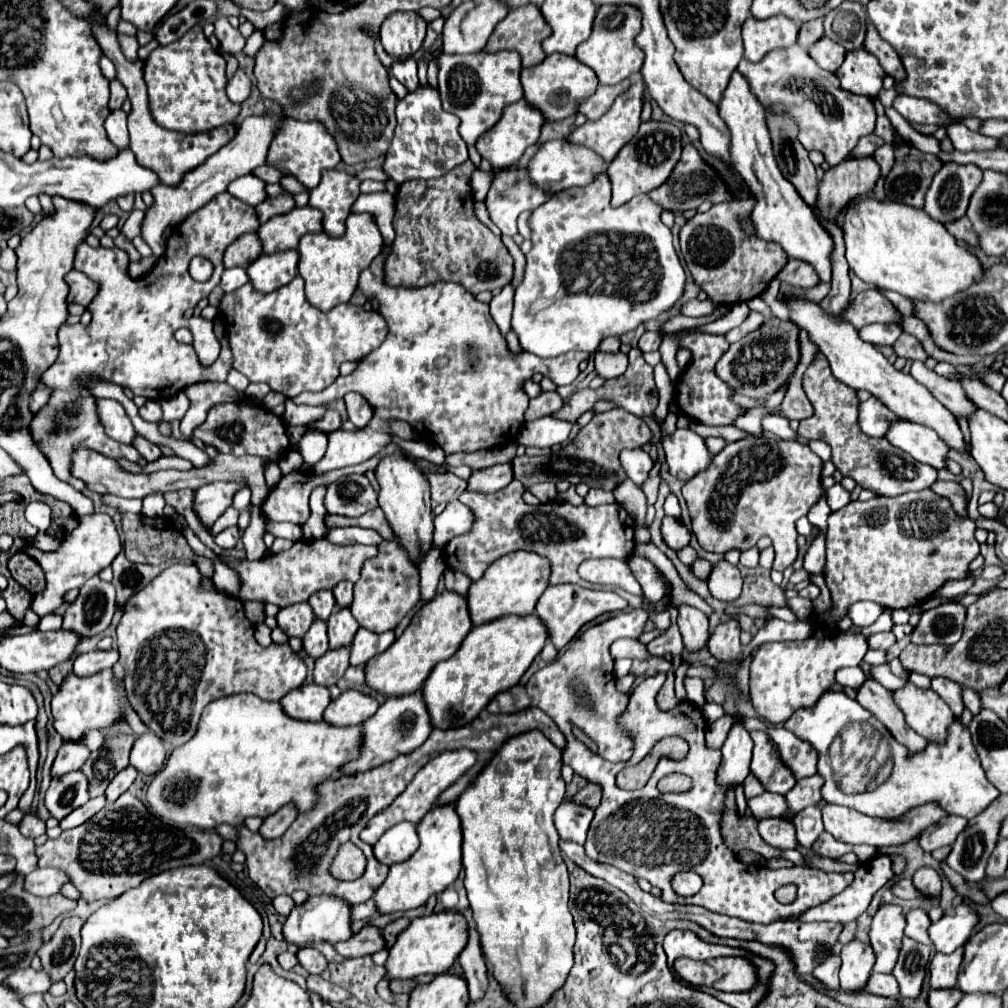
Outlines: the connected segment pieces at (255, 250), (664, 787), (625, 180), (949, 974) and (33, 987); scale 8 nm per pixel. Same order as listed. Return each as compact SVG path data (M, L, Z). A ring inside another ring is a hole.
M246 233L238 237L224 253L224 267L248 267L262 253L258 233Z
M678 773L668 775L658 783L658 791L662 791L662 793L686 793L686 791L690 791L690 787L692 787L690 777L678 775Z
M658 121L642 123L642 125L640 125L640 131L636 133L636 137L622 147L622 151L618 153L618 157L614 157L612 163L610 163L608 169L606 169L606 175L610 175L610 183L612 183L612 205L614 205L614 207L620 207L622 203L630 201L632 197L636 197L636 195L640 195L640 193L650 193L652 189L660 187L660 185L670 177L674 165L678 163L680 151L682 151L682 149L680 149L680 131L678 131L676 125L672 125L672 123L658 123ZM656 133L664 133L664 135L672 137L672 151L670 151L670 155L664 157L660 163L656 163L656 161L652 161L652 163L640 161L640 159L638 159L640 151L636 151L638 141L644 141L646 137L656 135Z
M964 947L956 949L950 955L936 953L930 963L930 987L932 989L948 989L958 981L958 969L964 957Z
M32 967L12 973L4 983L10 985L10 987L14 987L16 991L20 991L22 995L46 993L50 989L50 985L52 985L50 975L46 971L36 971Z

